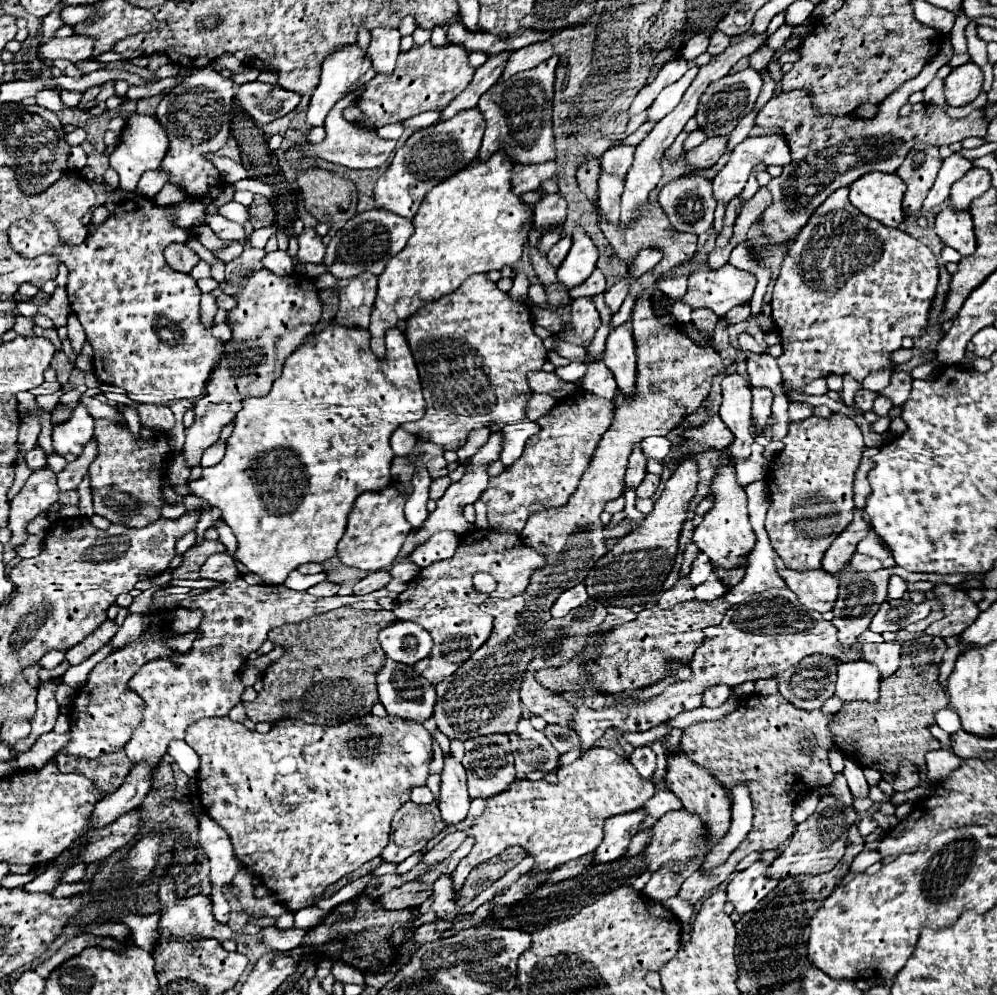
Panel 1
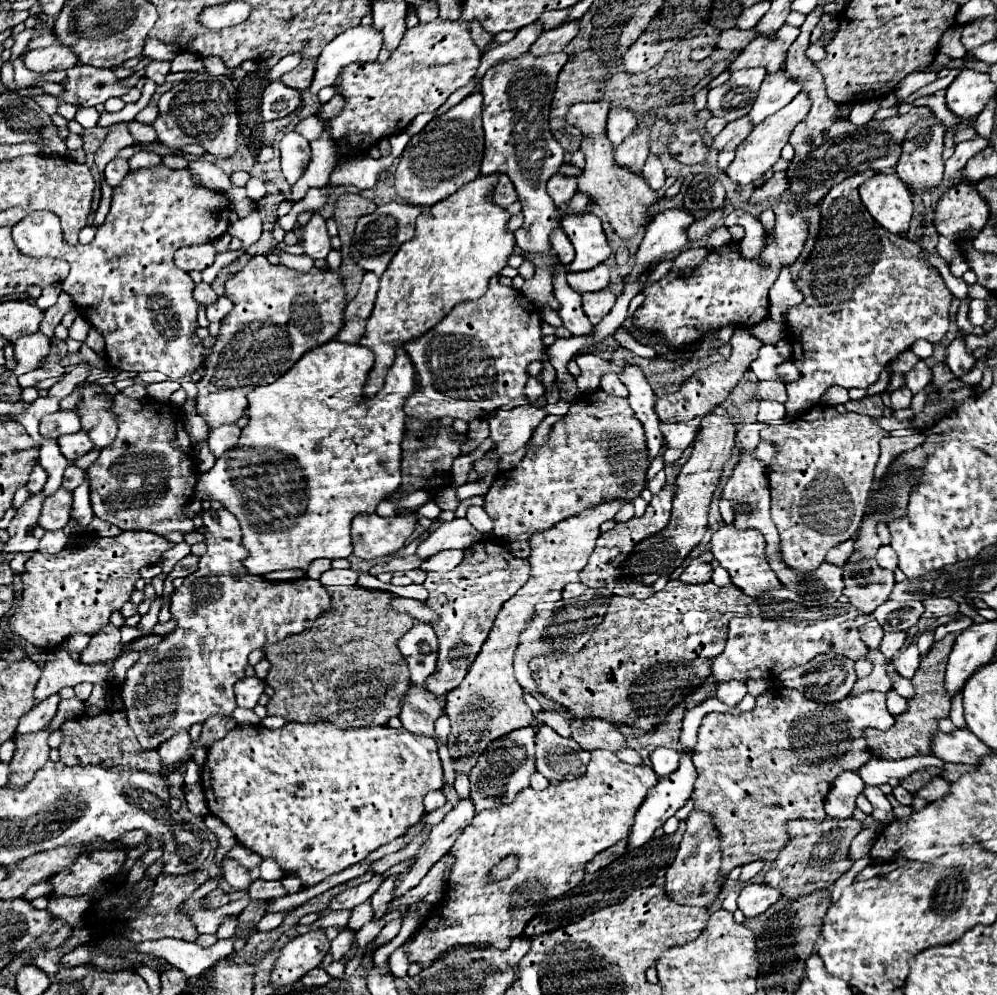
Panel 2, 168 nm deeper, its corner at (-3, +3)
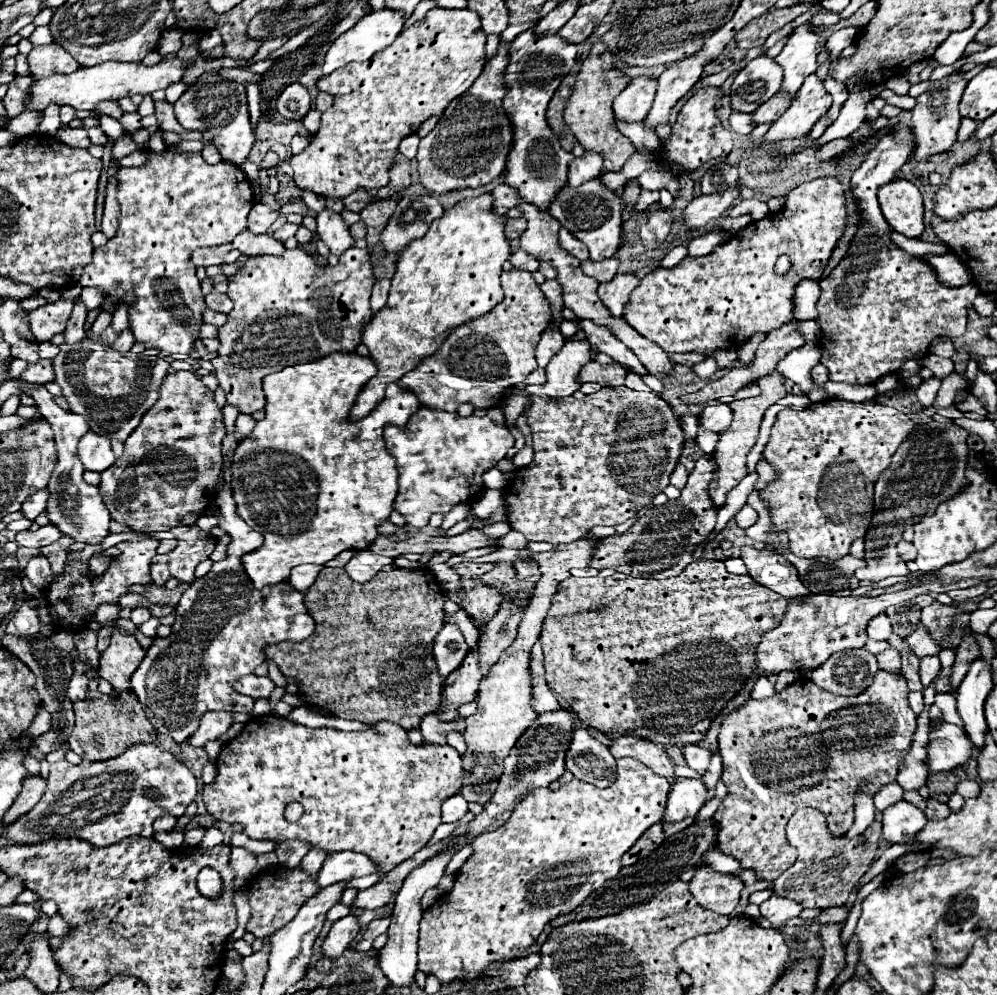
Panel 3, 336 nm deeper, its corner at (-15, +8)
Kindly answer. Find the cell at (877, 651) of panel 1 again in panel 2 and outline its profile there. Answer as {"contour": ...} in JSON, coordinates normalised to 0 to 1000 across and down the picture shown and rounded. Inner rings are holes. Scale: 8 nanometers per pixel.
{"contour":[[[915,646],[915,648],[913,648],[909,654],[905,654],[903,660],[899,662],[899,672],[901,672],[901,676],[903,676],[905,680],[915,682],[917,676],[919,676],[919,672],[921,672],[921,668],[923,668],[923,656],[921,656],[921,652],[919,652],[919,646]]]}

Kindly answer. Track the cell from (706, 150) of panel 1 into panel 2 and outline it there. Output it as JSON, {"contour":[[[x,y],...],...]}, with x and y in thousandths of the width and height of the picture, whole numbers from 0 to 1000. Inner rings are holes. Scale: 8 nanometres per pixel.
{"contour":[[[750,116],[734,122],[728,126],[728,130],[716,138],[716,148],[722,152],[738,150],[754,132],[754,124],[750,124]]]}

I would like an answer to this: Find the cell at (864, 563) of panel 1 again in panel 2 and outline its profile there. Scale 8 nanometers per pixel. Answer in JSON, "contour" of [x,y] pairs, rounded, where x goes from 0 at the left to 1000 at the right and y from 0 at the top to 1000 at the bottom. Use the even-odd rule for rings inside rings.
{"contour":[[[887,548],[887,550],[881,552],[879,564],[881,564],[883,570],[887,570],[887,572],[891,572],[891,574],[899,574],[899,572],[901,572],[901,562],[899,562],[899,556],[895,554],[893,548]]]}

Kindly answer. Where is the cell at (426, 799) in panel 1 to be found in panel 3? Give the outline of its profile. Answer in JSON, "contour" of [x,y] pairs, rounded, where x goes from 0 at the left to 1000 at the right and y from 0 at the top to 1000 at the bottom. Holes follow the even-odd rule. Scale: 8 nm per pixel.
{"contour":[[[455,798],[445,804],[443,808],[443,826],[455,826],[461,824],[469,816],[469,806],[463,798]]]}

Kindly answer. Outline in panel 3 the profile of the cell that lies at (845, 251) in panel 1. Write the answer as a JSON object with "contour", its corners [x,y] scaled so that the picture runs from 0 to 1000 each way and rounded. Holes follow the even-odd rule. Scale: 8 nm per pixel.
{"contour":[[[901,123],[891,137],[887,137],[875,153],[871,153],[869,161],[863,165],[863,169],[855,175],[853,181],[853,193],[859,199],[861,211],[863,211],[863,225],[859,231],[857,241],[851,247],[849,257],[843,261],[843,265],[835,271],[830,279],[822,281],[824,297],[820,302],[820,320],[824,340],[824,360],[822,366],[826,366],[832,374],[832,382],[839,384],[851,384],[851,386],[877,386],[881,380],[895,376],[903,372],[907,362],[921,362],[931,354],[931,348],[937,338],[949,338],[953,342],[961,340],[969,332],[969,312],[971,304],[979,302],[983,295],[983,289],[973,283],[969,287],[947,287],[939,271],[925,259],[919,259],[911,255],[909,251],[901,249],[893,241],[893,225],[889,223],[881,201],[879,191],[887,183],[893,183],[899,179],[899,173],[911,163],[911,155],[915,155],[915,137],[911,135],[911,127]]]}

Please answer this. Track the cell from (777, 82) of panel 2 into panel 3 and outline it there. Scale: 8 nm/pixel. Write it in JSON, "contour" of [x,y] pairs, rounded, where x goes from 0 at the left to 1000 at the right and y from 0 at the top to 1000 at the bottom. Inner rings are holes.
{"contour":[[[804,24],[794,32],[786,50],[778,56],[778,62],[786,70],[782,88],[784,94],[798,96],[806,80],[818,72],[820,68],[818,54],[824,42],[826,38],[818,34],[818,26],[814,24]]]}

